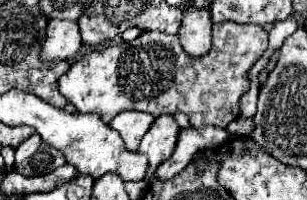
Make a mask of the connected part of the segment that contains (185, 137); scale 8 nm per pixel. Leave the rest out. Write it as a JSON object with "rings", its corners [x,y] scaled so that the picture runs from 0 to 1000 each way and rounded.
{"rings":[[[609,630],[609,640],[590,640],[583,670],[577,670],[577,730],[570,730],[564,780],[511,840],[505,880],[524,890],[524,900],[564,890],[570,870],[583,870],[629,800],[629,780],[648,750],[720,730],[746,690],[752,680],[726,640],[707,640],[707,630],[661,630],[661,640]]]}

